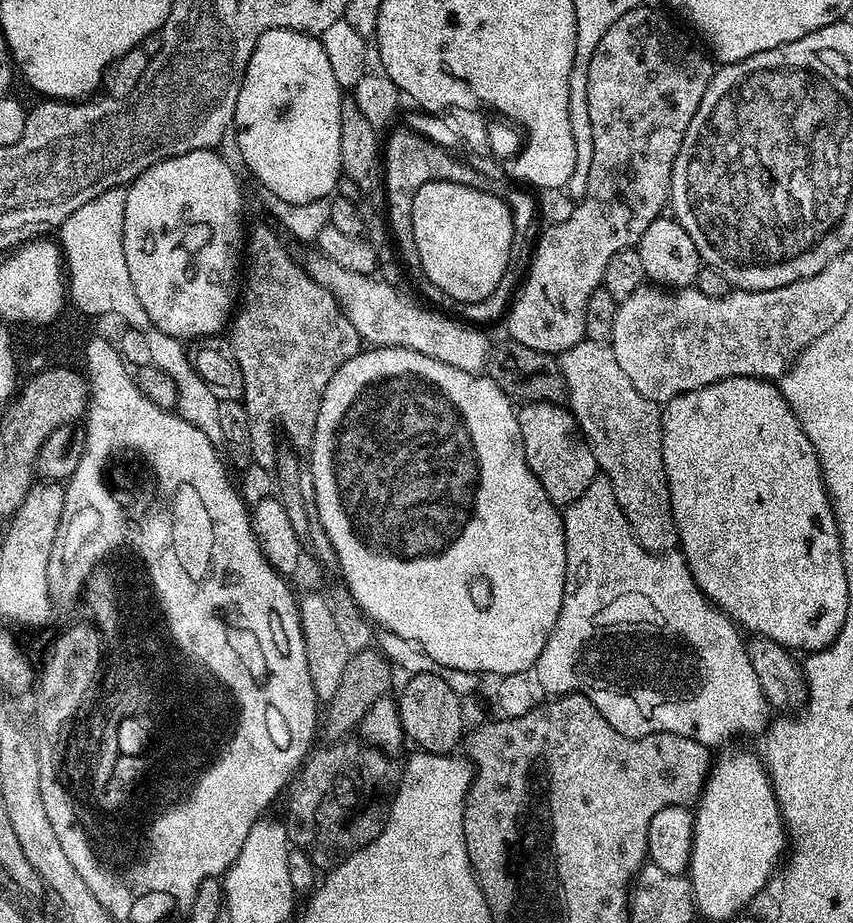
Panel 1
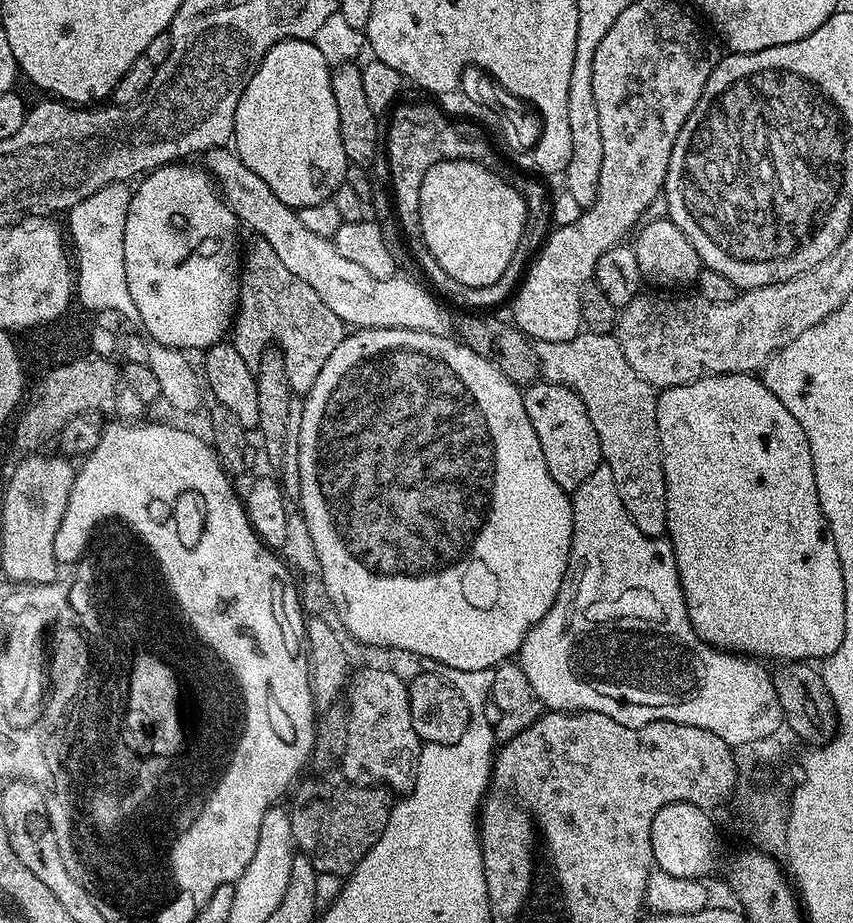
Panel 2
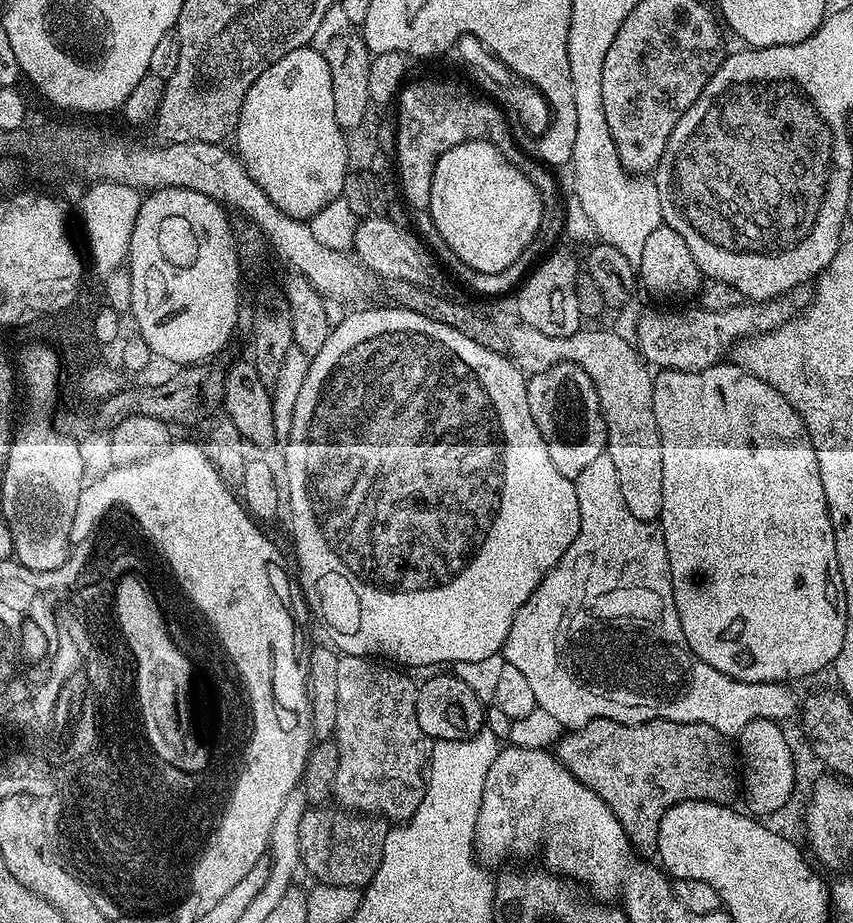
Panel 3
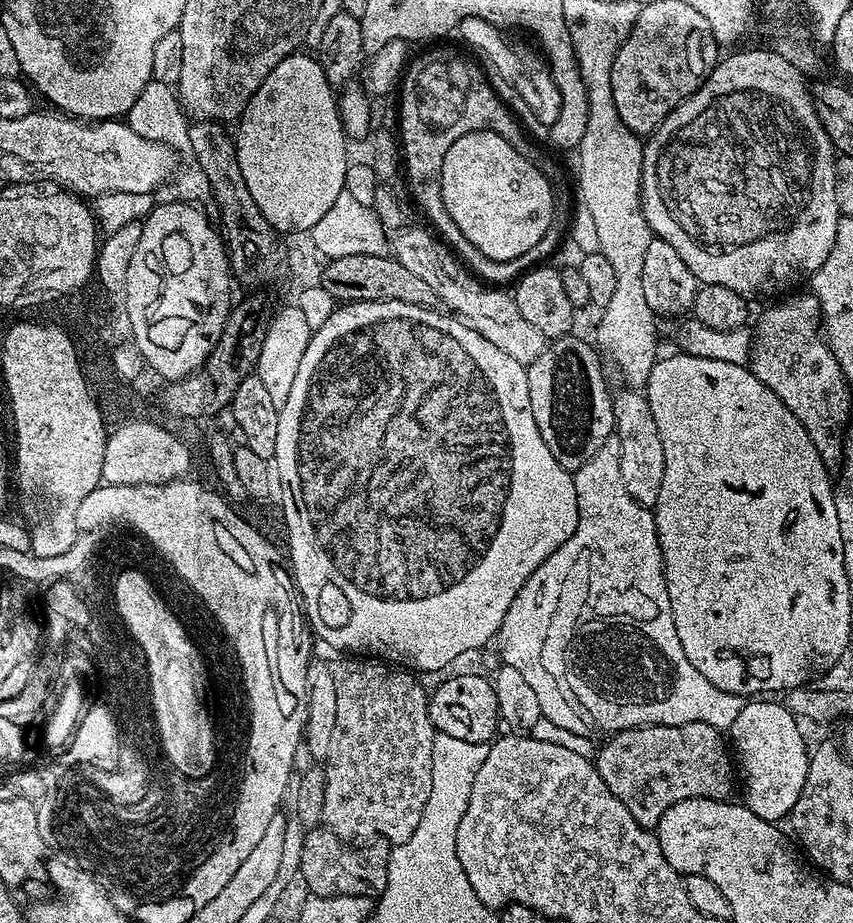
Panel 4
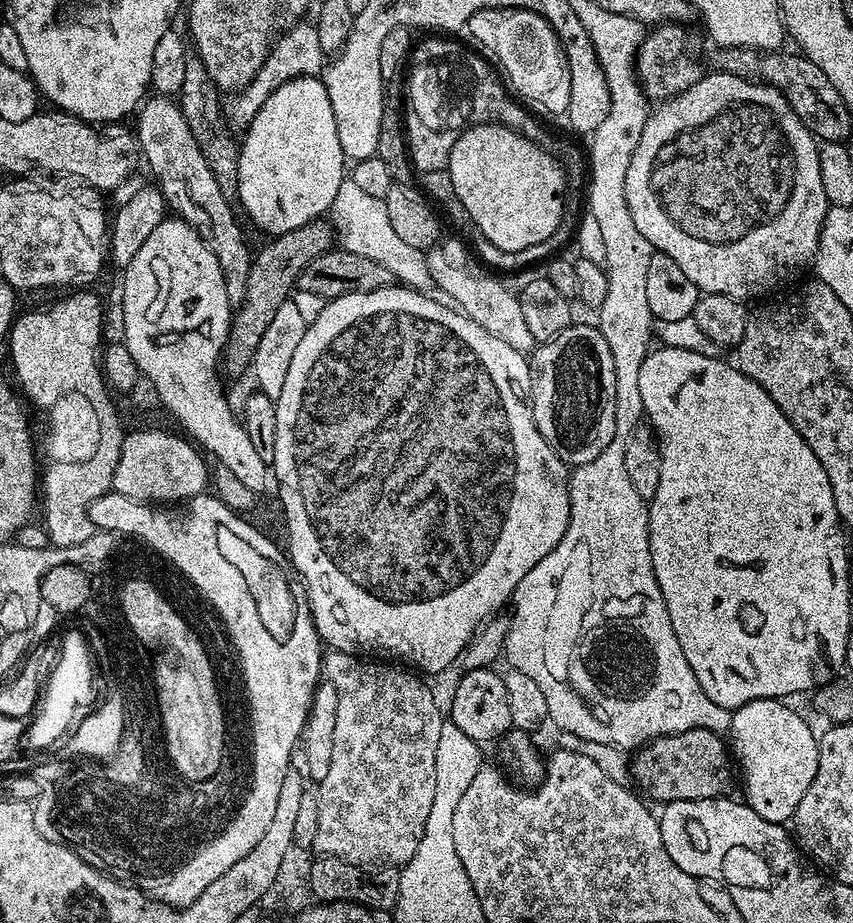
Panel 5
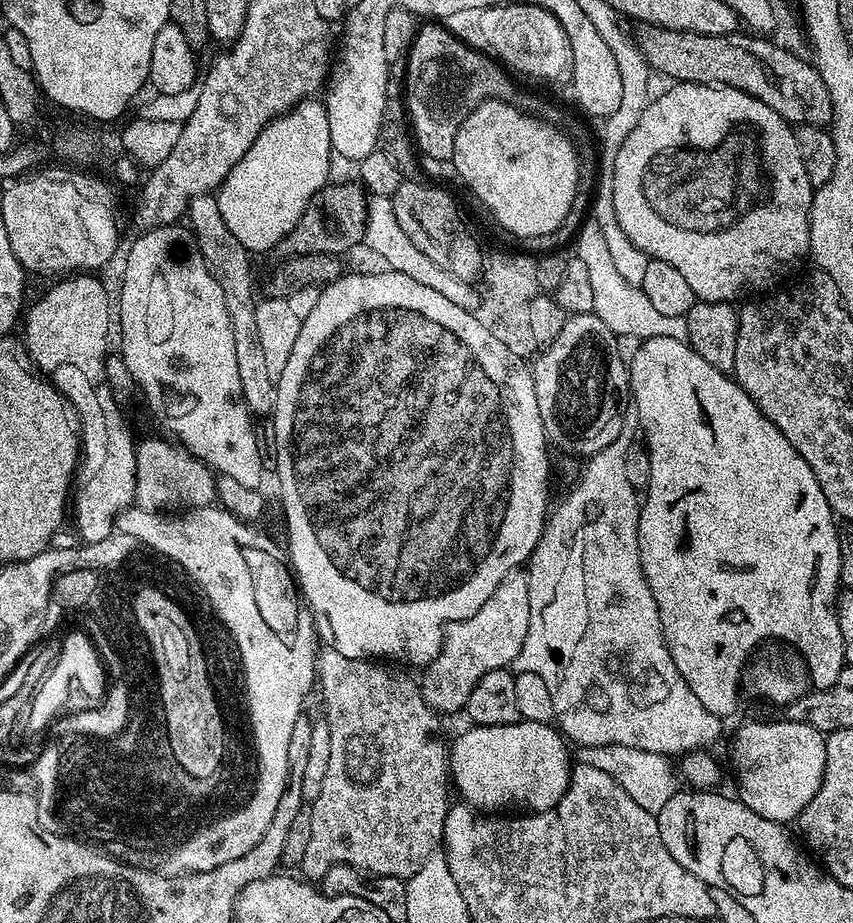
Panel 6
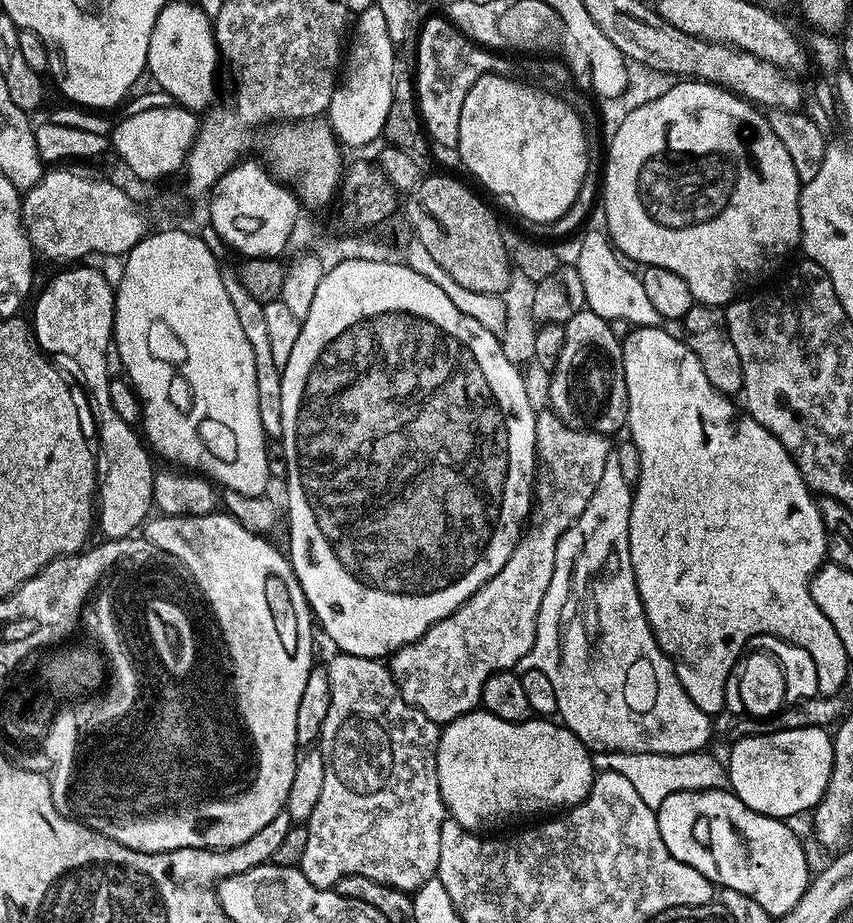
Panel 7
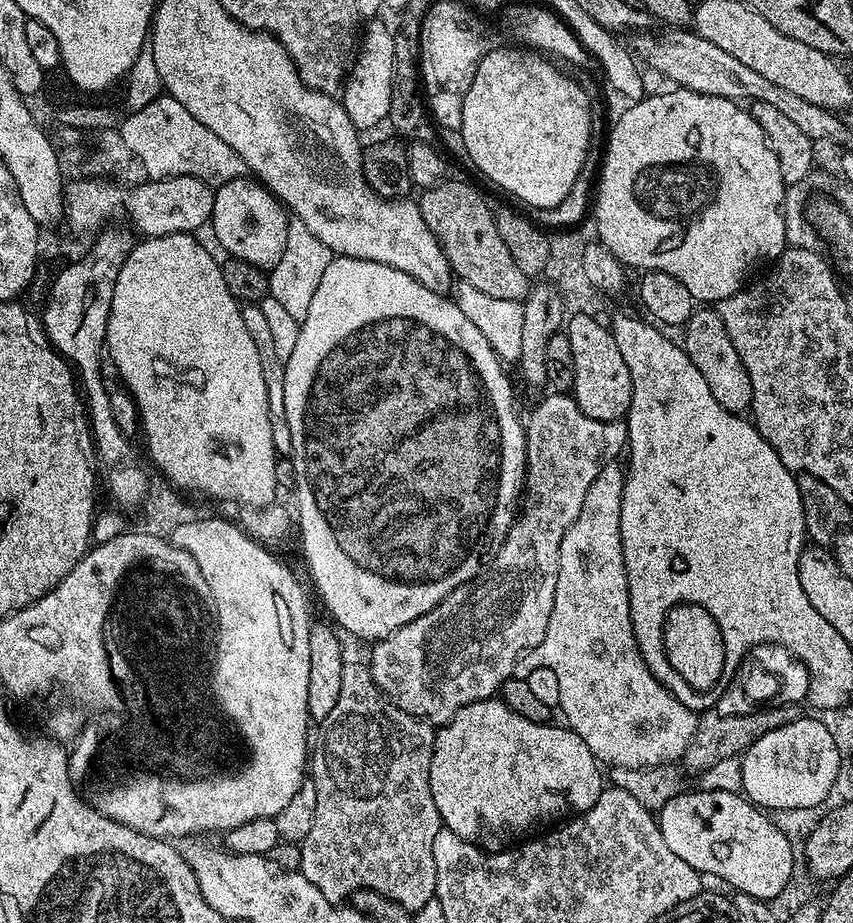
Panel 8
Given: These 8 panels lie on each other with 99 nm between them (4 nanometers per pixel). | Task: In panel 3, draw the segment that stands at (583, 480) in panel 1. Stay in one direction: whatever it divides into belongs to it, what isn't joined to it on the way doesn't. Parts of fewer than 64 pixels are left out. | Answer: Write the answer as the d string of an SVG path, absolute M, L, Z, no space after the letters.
M565 362L550 366L550 370L545 372L528 376L527 381L526 398L530 402L530 414L534 414L534 422L546 442L546 450L550 450L550 459L554 462L554 466L558 466L561 474L573 478L585 472L587 468L593 467L597 463L595 460L605 455L608 431L598 402L598 390L594 382L590 382L590 374L586 374L582 366Z

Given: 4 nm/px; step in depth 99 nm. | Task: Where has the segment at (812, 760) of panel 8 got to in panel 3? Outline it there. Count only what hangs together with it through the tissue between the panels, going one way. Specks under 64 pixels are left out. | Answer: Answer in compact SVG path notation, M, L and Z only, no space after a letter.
M755 720L740 731L738 760L742 765L742 800L748 803L747 811L757 818L768 817L772 811L790 799L795 790L794 763L790 748L783 738L781 725L775 720Z

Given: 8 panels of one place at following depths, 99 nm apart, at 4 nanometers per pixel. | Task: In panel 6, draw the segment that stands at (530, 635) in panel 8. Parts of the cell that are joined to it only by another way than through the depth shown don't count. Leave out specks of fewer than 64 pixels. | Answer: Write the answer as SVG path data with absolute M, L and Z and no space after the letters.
M517 570L506 578L502 578L498 590L494 590L494 594L490 594L490 598L486 598L486 602L482 605L482 610L478 610L478 614L454 622L444 629L444 641L440 647L440 653L426 665L423 669L424 677L419 677L418 680L420 693L424 696L424 700L437 714L456 712L459 708L461 711L467 705L470 690L474 690L474 686L480 681L482 674L490 674L490 670L515 665L518 654L522 650L522 642L526 642L529 626L530 586L527 575L523 571Z

